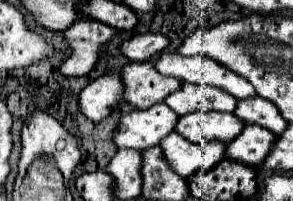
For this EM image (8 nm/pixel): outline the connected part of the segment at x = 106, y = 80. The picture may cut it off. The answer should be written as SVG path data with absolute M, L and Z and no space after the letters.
M103 74L91 80L79 94L81 112L95 124L109 116L109 110L123 102L123 80L117 74Z

